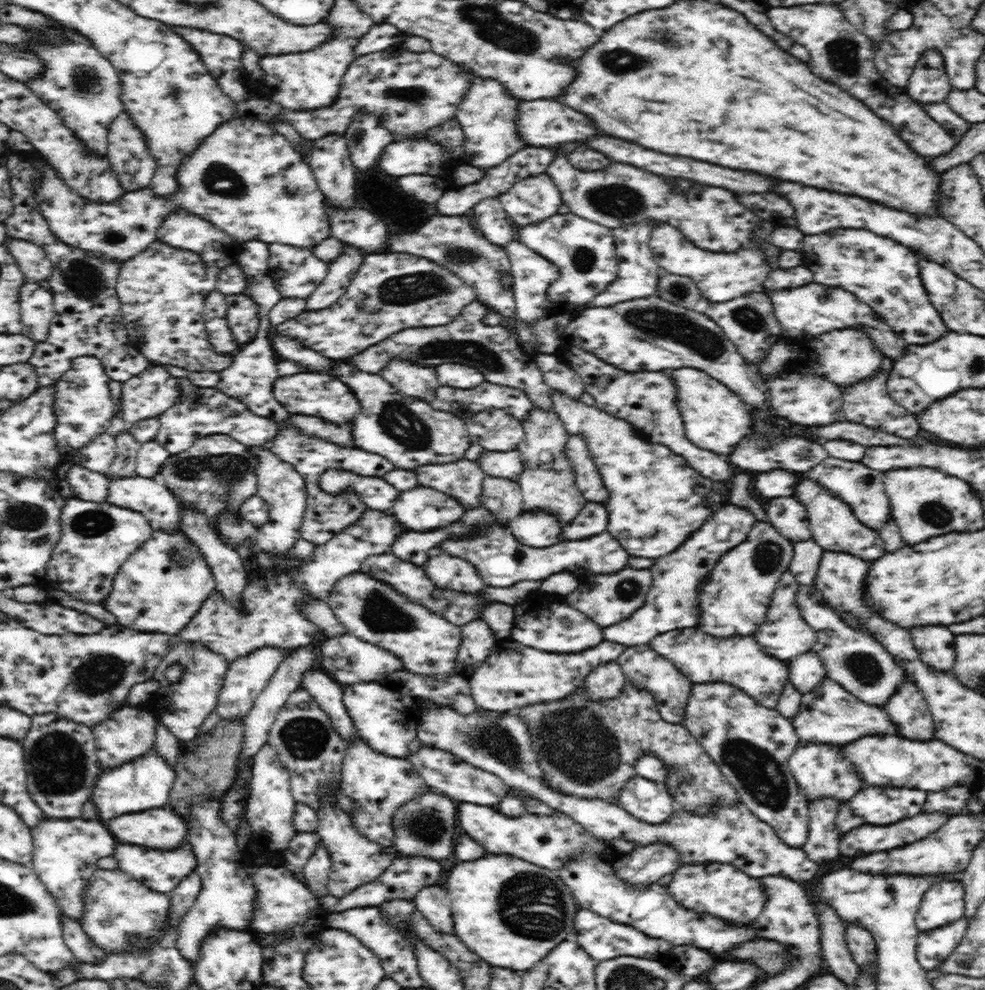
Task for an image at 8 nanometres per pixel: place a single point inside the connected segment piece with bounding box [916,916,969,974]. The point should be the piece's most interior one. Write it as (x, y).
(933, 947)

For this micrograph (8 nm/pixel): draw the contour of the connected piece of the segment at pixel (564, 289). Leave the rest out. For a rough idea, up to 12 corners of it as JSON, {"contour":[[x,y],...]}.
{"contour":[[572,214],[518,229],[560,278],[549,303],[590,304],[617,275],[612,231]]}

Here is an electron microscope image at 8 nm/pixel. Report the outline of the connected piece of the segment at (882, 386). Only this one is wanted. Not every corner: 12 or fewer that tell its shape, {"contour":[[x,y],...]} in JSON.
{"contour":[[880,368],[842,389],[850,422],[900,438],[920,430],[914,413],[898,406]]}

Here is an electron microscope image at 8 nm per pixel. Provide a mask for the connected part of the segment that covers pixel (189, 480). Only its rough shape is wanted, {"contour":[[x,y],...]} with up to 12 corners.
{"contour":[[226,434],[170,455],[159,474],[179,504],[238,514],[258,457]]}

